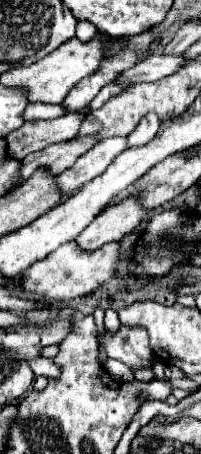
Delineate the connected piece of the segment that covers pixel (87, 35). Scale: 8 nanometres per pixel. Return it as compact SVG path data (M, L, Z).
M79 22L77 24L77 38L81 42L89 42L97 36L97 28L91 24L91 22Z

